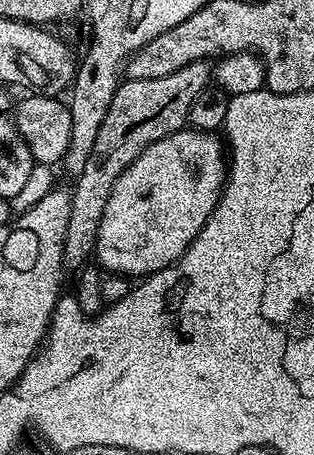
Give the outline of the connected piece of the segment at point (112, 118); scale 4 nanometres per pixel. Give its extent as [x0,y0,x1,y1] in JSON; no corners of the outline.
[64,59,214,273]

